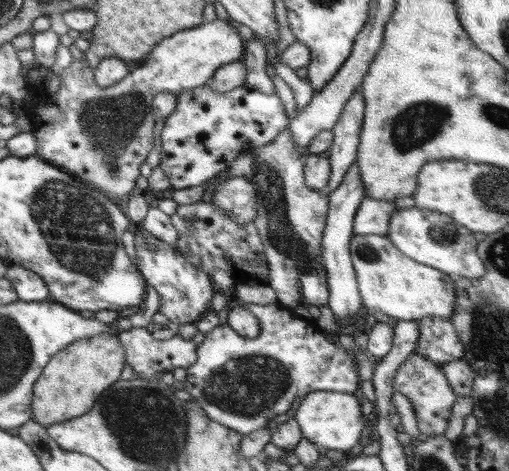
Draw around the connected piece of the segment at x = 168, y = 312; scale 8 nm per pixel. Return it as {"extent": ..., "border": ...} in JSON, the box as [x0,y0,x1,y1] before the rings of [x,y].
{"extent":[134,225,216,326],"border":[[[141,225],[134,226],[134,248],[137,261],[135,264],[149,288],[151,285],[150,290],[157,296],[160,304],[158,311],[176,326],[197,321],[216,293],[211,276],[186,262],[174,245],[162,242],[146,232]]]}

